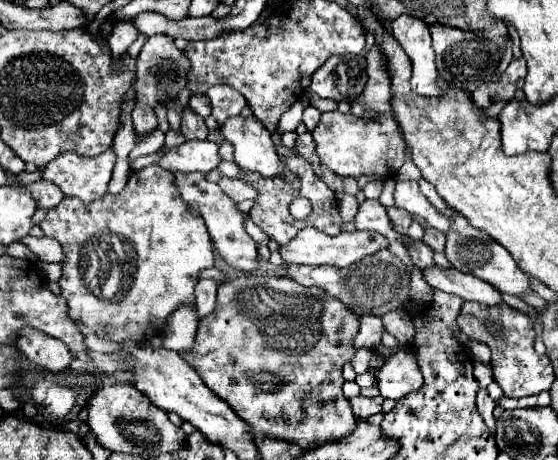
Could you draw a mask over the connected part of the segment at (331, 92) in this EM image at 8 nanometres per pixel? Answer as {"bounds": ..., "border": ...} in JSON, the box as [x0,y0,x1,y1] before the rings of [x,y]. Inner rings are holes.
{"bounds":[310,55,366,101],"border":[[[332,55],[310,79],[310,89],[326,99],[354,101],[366,87],[366,59],[362,55]]]}

